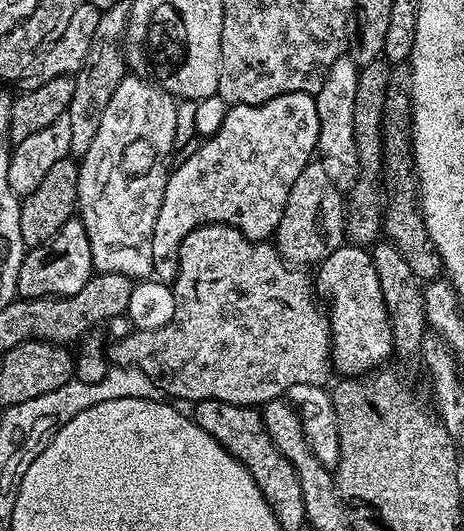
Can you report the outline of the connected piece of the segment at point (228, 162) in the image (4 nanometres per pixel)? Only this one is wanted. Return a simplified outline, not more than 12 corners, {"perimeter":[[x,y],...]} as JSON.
{"perimeter":[[312,93],[231,105],[166,178],[157,280],[201,225],[273,238],[318,148]]}

